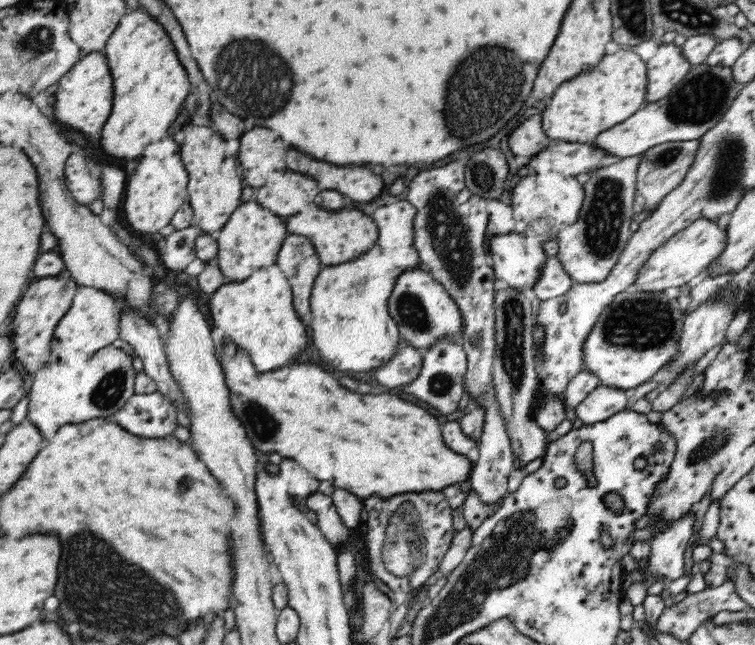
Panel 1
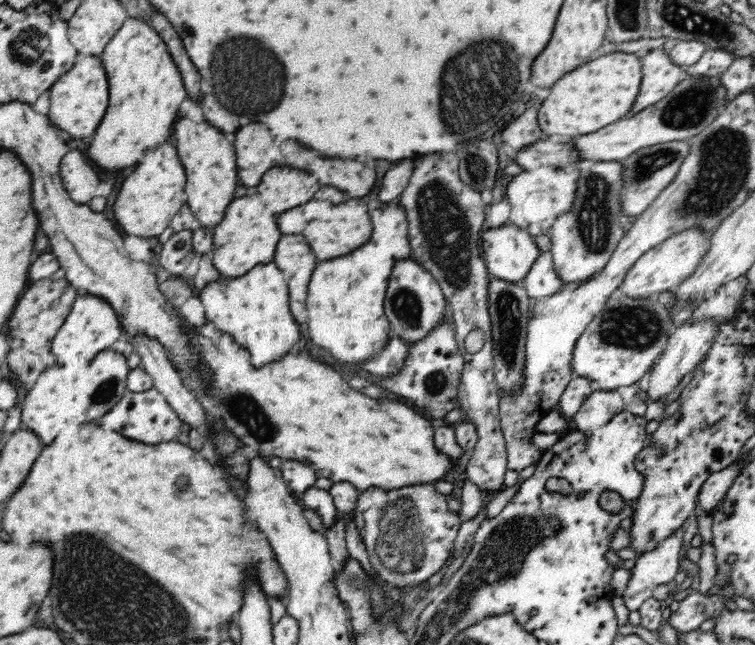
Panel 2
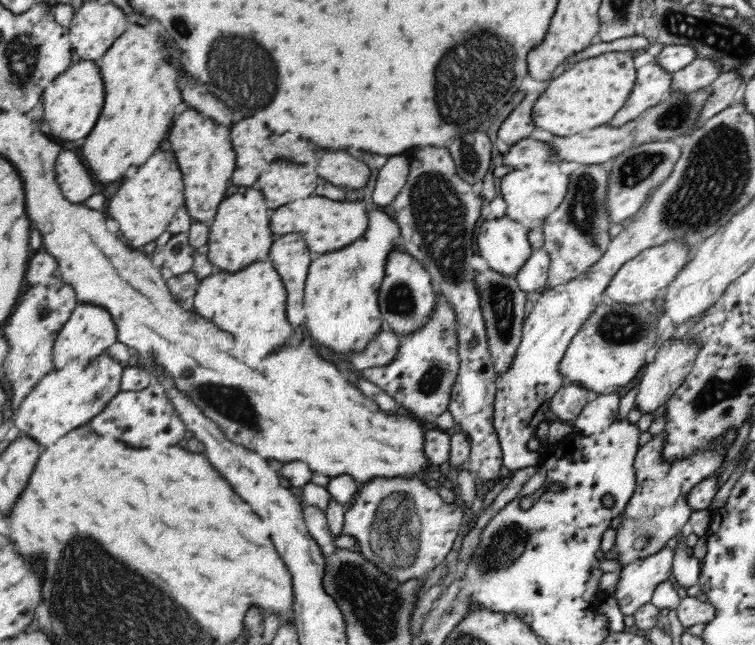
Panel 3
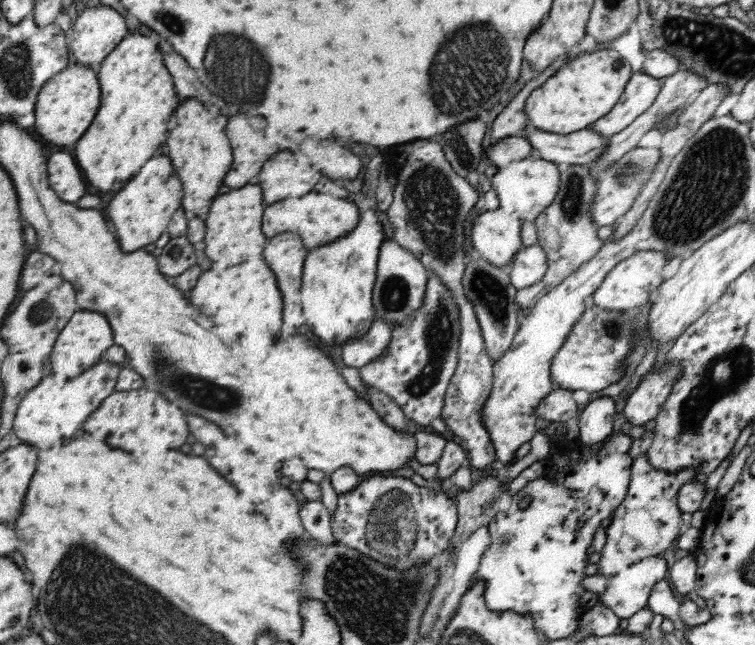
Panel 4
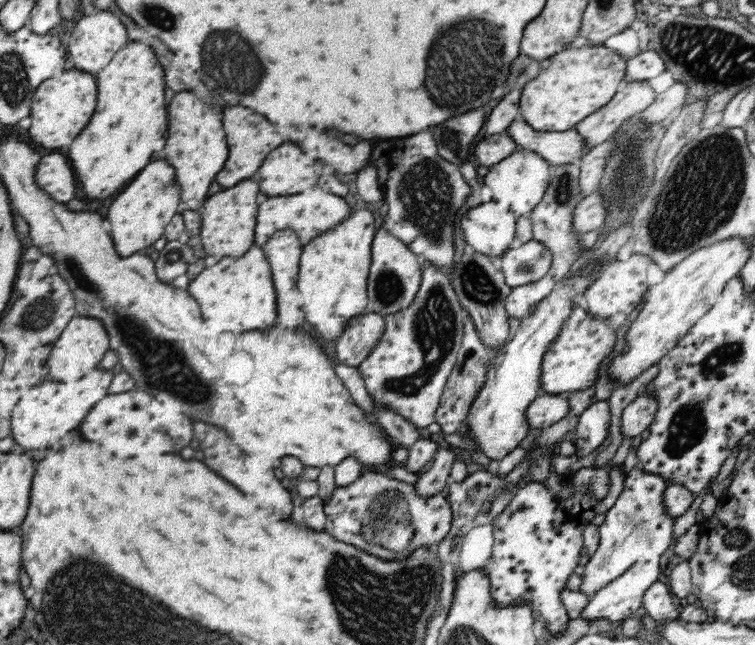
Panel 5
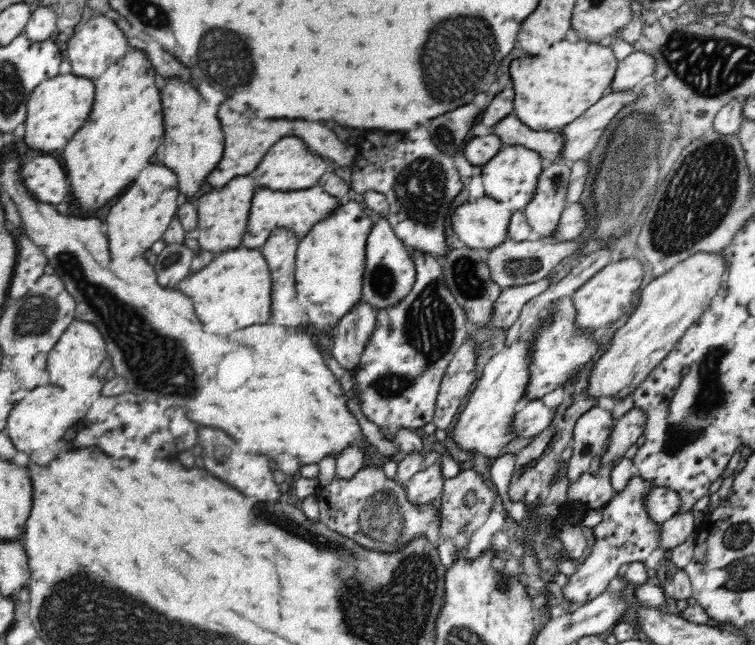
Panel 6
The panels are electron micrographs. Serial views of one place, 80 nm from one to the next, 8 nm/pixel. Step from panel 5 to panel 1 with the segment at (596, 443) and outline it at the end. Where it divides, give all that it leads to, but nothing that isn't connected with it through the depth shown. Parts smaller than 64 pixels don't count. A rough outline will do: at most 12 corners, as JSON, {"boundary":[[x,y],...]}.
{"boundary":[[600,384],[575,408],[582,425],[627,408],[624,389]]}

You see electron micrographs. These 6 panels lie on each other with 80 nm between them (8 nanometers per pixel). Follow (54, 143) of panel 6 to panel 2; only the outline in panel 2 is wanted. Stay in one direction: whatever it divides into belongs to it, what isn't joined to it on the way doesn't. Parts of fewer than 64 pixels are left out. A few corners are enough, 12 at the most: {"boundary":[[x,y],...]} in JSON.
{"boundary":[[81,56],[50,86],[48,119],[70,138],[108,108],[101,57]]}

